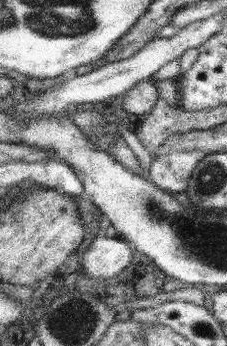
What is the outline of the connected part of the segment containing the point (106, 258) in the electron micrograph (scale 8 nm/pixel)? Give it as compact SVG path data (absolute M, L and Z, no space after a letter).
M98 235L90 248L82 256L83 273L86 277L104 280L125 270L134 259L135 251L131 243L121 237L114 238Z

